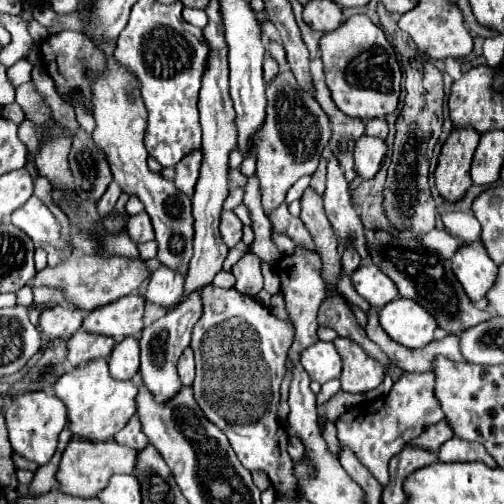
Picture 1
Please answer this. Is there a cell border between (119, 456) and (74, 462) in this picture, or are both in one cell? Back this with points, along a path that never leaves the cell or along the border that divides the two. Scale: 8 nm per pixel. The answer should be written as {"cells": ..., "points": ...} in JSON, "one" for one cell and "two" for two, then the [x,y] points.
{"cells":"one","points":[[96,461]]}

